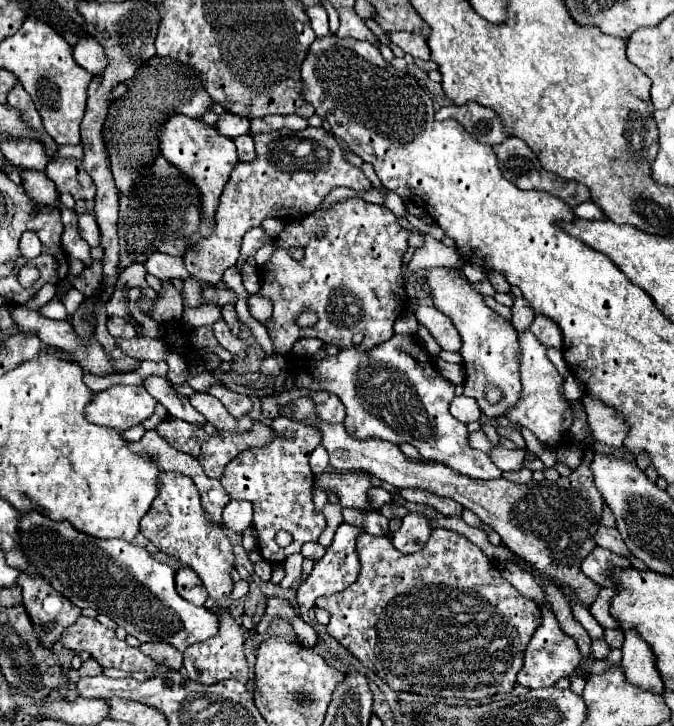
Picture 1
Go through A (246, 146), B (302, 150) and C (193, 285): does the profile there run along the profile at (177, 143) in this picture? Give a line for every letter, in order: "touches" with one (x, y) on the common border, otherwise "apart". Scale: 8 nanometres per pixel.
A: touches (236, 150)
B: touches (223, 190)
C: apart

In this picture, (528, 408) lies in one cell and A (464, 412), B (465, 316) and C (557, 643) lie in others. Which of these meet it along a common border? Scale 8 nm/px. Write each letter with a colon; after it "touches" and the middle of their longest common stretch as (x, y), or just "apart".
A: apart
B: touches (519, 373)
C: apart

